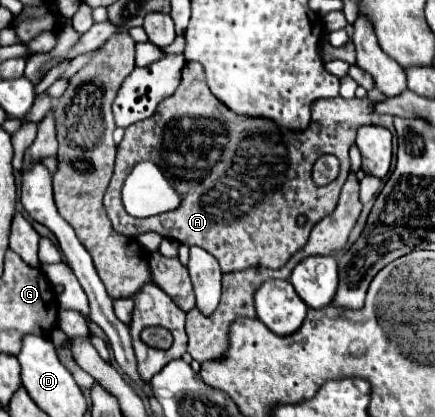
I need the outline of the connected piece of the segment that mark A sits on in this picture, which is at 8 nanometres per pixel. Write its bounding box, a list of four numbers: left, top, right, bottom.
[103,62,375,272]

